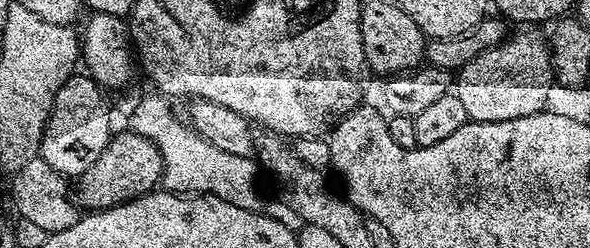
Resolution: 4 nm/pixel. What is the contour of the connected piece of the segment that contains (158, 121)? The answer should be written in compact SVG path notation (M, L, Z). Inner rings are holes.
M151 93L136 103L136 112L132 115L130 130L146 137L162 153L164 162L163 186L177 193L194 195L217 195L222 201L230 201L230 205L238 205L238 209L260 211L266 217L274 217L286 225L286 229L299 232L305 227L305 221L290 209L283 198L267 199L260 188L262 171L252 159L234 157L234 153L226 153L226 149L218 149L209 139L192 130L183 118L172 112L167 98L159 93Z

